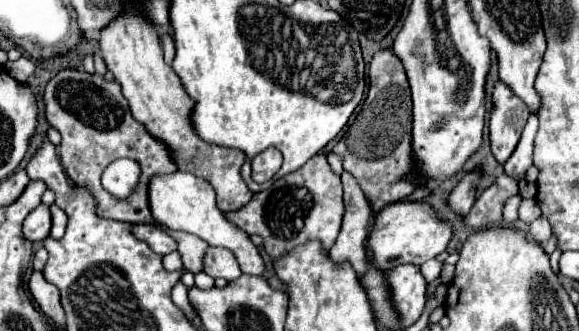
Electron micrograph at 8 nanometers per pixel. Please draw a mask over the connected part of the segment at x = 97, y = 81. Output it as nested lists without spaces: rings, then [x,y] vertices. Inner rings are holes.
[[[60,70],[46,84],[44,90],[46,118],[50,126],[54,126],[62,134],[60,158],[66,168],[66,174],[74,184],[86,186],[98,198],[98,214],[104,218],[114,218],[123,222],[154,222],[148,210],[148,192],[146,186],[154,174],[174,172],[174,160],[170,158],[170,150],[162,146],[156,138],[146,134],[146,128],[136,122],[130,114],[128,102],[114,80],[104,80],[100,74],[88,74],[84,70]],[[118,158],[132,158],[140,164],[140,182],[134,193],[125,200],[114,198],[100,184],[100,176],[108,164]]]

